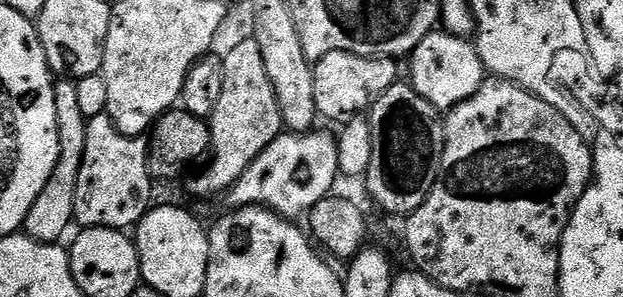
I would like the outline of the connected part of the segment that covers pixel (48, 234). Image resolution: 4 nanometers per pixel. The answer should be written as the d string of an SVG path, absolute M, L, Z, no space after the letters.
M61 81L58 82L61 84L56 84L55 90L53 92L53 104L55 105L55 117L57 118L57 132L59 133L59 141L61 142L61 157L57 161L57 168L53 170L53 175L47 181L47 185L43 189L43 193L39 193L39 197L35 197L35 205L31 205L31 209L27 213L27 217L25 218L25 226L23 228L24 234L29 238L33 239L36 243L48 243L50 245L57 245L62 242L61 238L65 235L65 230L68 229L69 223L71 227L71 222L74 220L73 218L73 185L79 175L79 165L81 164L81 157L83 155L83 149L85 148L86 141L86 133L85 133L85 124L87 122L84 115L81 114L80 111L77 110L77 83L73 81Z

